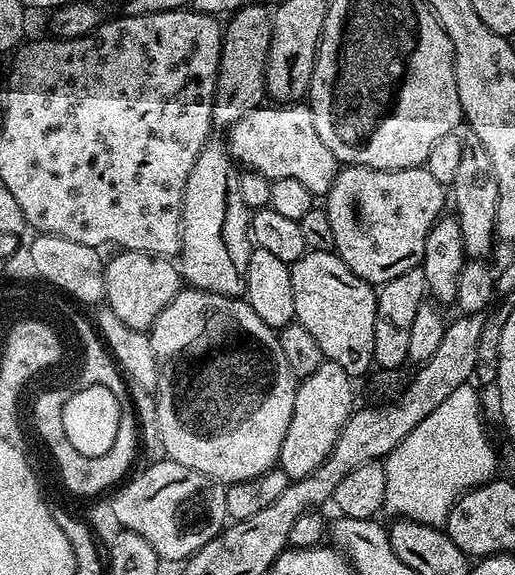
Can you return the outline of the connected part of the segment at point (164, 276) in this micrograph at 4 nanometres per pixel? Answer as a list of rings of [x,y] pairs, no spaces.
[[[124,251],[115,253],[112,259],[106,260],[103,272],[105,273],[105,303],[110,311],[117,313],[129,329],[150,332],[155,324],[155,318],[173,301],[173,297],[181,290],[181,272],[174,262],[165,255],[150,255],[144,251]]]

